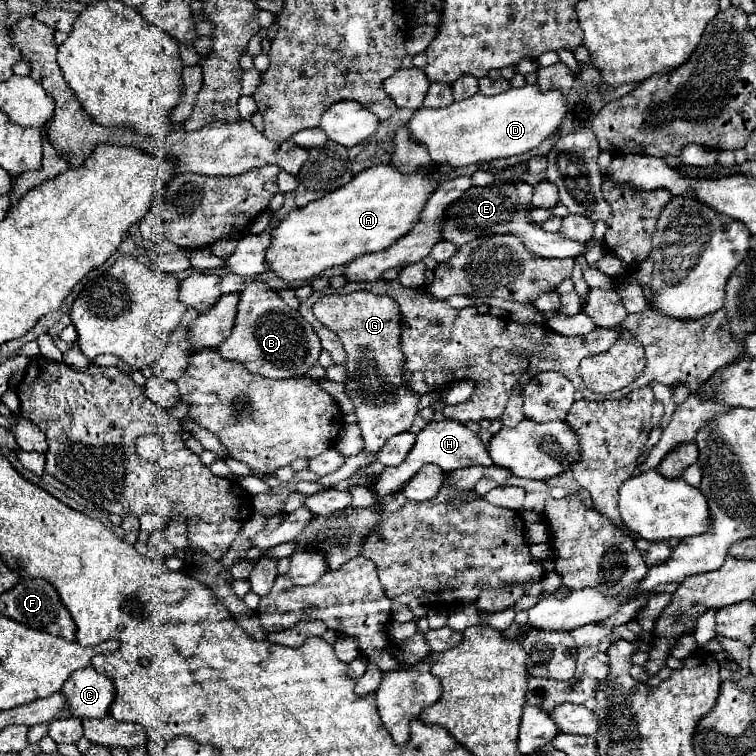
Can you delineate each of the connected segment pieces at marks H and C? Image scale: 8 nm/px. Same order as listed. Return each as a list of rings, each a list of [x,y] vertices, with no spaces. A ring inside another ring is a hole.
[[[441,420],[441,422],[429,422],[419,434],[417,434],[417,442],[413,446],[413,450],[407,454],[405,462],[395,466],[395,468],[385,468],[375,484],[371,486],[373,496],[385,496],[385,494],[395,494],[397,490],[403,490],[403,486],[411,480],[411,476],[423,466],[423,464],[437,464],[441,470],[449,472],[449,470],[457,470],[457,468],[465,468],[465,466],[473,466],[473,464],[481,464],[481,466],[491,466],[491,456],[487,452],[487,448],[483,446],[481,438],[469,430],[467,426],[463,426],[461,422],[455,420]]]
[[[91,666],[77,670],[63,684],[61,692],[65,694],[65,708],[73,718],[103,718],[109,714],[109,706],[115,698],[115,686],[109,678],[95,672]]]

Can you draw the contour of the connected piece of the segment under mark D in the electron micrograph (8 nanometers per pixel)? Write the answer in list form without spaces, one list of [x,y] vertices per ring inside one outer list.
[[[537,86],[509,88],[497,96],[475,94],[447,108],[419,108],[407,122],[409,138],[425,144],[437,166],[469,166],[495,158],[509,158],[537,148],[551,136],[565,116],[567,104],[559,90],[541,92]]]

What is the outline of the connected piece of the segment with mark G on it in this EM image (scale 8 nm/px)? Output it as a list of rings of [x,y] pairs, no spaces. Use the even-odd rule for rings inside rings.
[[[359,290],[345,296],[341,294],[323,296],[319,302],[315,302],[312,311],[315,318],[321,324],[329,326],[343,342],[343,348],[347,352],[347,376],[349,376],[345,390],[357,408],[357,418],[359,418],[363,440],[365,440],[365,450],[379,452],[391,436],[409,430],[409,426],[413,424],[417,416],[417,404],[419,404],[419,396],[413,394],[407,386],[403,386],[403,352],[399,346],[399,334],[401,334],[399,306],[395,306],[395,302],[389,296],[377,296],[373,292]]]

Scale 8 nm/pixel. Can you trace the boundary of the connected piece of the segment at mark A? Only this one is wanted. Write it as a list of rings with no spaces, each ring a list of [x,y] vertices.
[[[373,166],[369,170],[363,170],[361,174],[353,176],[353,180],[321,200],[309,202],[305,208],[297,208],[289,212],[277,228],[271,232],[271,244],[265,252],[265,262],[269,264],[269,270],[281,276],[289,288],[299,288],[313,276],[319,276],[327,268],[339,266],[339,264],[349,264],[351,260],[363,256],[363,254],[373,254],[389,248],[395,240],[405,236],[417,222],[419,212],[423,210],[427,198],[433,194],[437,186],[439,174],[435,168],[429,172],[417,172],[417,174],[401,174],[393,166]]]

